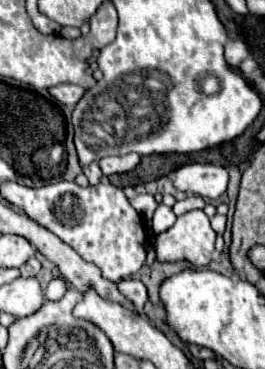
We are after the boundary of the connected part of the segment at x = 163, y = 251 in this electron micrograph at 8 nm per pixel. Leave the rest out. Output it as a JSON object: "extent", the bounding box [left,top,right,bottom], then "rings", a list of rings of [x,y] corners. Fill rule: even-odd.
{"extent":[155,209,215,267],"rings":[[[197,209],[177,217],[177,223],[155,237],[155,253],[161,263],[189,261],[193,267],[211,263],[215,251],[215,231],[209,217]]]}

